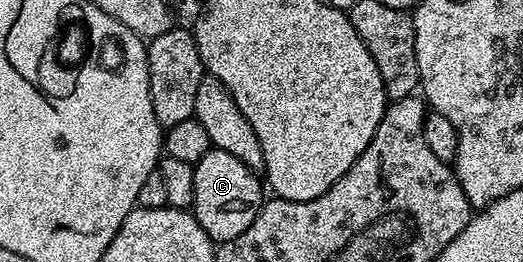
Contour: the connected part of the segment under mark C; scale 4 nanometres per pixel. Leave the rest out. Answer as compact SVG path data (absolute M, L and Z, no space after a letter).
M211 147L194 165L194 198L190 211L217 245L238 238L256 220L265 199L266 188L261 177L251 172L246 162L238 162L234 154L226 154L226 150Z

